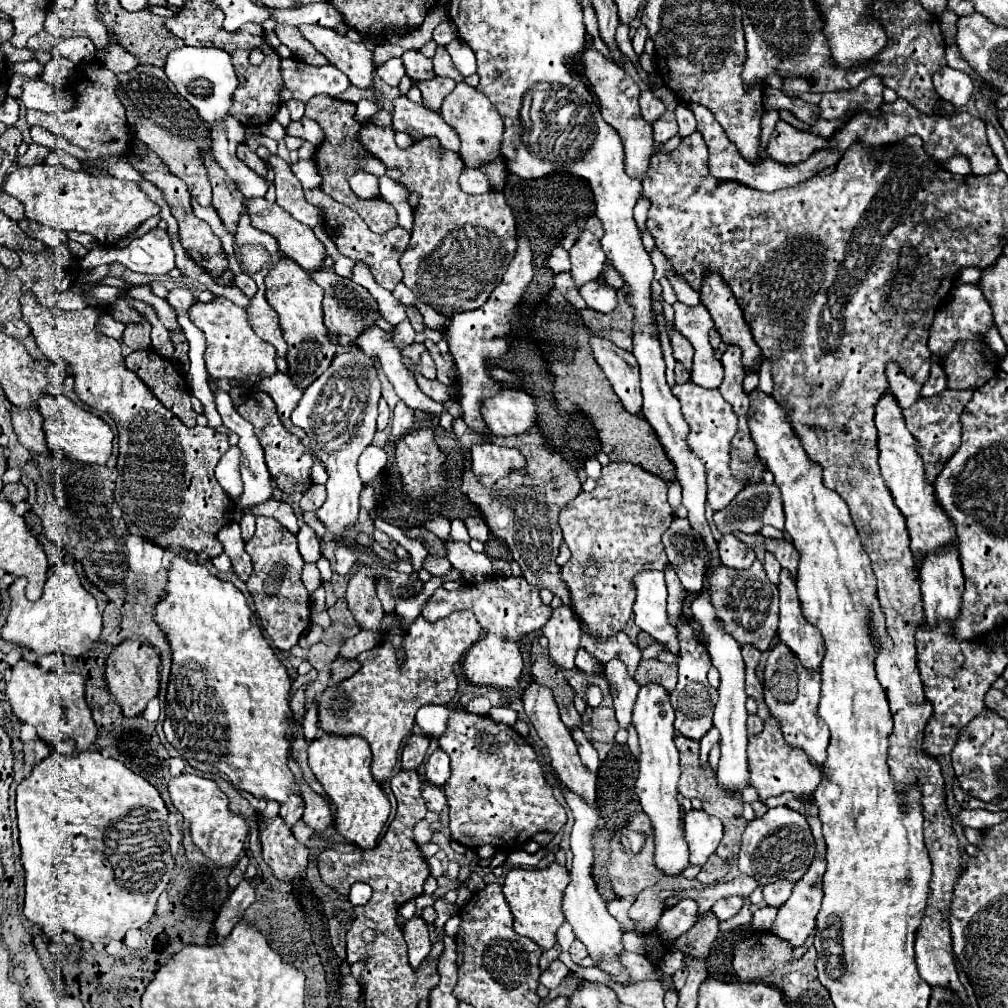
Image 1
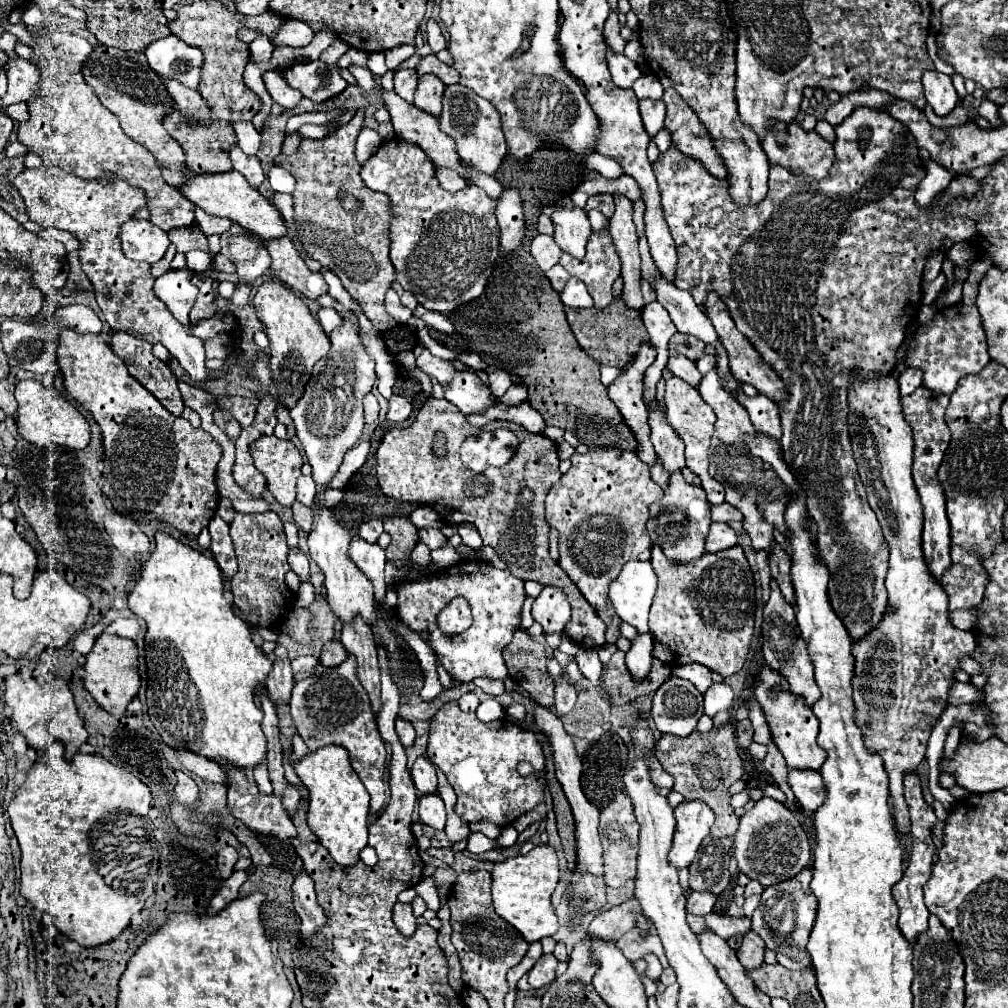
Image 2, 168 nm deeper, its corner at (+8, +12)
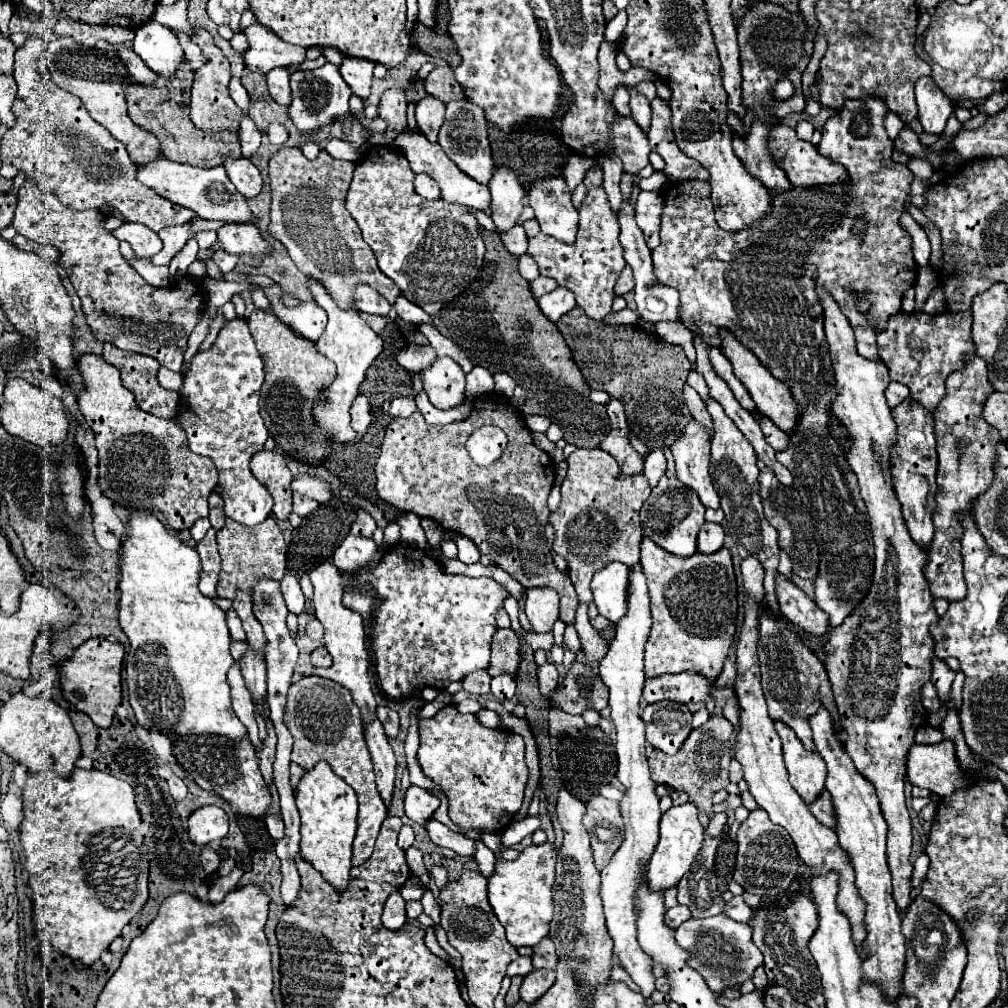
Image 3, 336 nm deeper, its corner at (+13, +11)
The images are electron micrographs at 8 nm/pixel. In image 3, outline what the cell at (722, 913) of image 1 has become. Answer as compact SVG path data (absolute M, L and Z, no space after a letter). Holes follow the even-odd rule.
M676 905L676 907L672 907L672 909L666 911L666 923L670 927L674 927L674 929L680 927L690 917L692 917L692 913L690 913L690 907L688 905Z

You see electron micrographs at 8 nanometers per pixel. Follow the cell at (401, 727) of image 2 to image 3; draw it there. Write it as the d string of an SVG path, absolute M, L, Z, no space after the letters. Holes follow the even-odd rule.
M378 707L378 709L376 709L376 715L378 715L378 719L382 721L386 735L388 735L388 737L396 737L398 731L400 731L398 713L392 711L392 709L388 709L388 707Z

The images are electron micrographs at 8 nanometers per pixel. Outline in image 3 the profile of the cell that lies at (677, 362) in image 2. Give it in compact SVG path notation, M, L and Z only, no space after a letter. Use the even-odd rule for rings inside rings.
M684 383L684 403L686 403L688 411L692 413L692 417L696 417L698 421L702 421L702 423L712 431L710 413L706 411L706 405L704 405L704 401L700 399L700 395L698 395L688 383Z

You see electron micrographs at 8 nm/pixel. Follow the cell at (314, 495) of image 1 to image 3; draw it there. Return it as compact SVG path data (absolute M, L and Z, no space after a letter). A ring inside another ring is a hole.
M292 493L292 499L294 499L294 513L300 515L300 517L306 517L310 511L314 511L318 507L318 501L310 499L310 497L304 497L300 493Z

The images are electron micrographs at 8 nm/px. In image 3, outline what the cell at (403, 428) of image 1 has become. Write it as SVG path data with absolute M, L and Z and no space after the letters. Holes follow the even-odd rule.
M398 397L390 403L390 415L392 417L410 417L416 411L414 397Z

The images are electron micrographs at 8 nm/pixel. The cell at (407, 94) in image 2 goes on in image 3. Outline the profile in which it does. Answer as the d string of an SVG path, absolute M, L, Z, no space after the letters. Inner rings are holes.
M392 87L382 95L380 101L380 117L388 123L388 129L384 133L372 133L370 141L376 145L390 145L398 131L406 127L406 91L402 87Z

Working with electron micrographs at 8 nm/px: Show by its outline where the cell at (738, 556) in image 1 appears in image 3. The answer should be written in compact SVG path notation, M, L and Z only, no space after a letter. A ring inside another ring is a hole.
M704 523L698 533L698 551L714 553L724 543L724 529L718 523Z

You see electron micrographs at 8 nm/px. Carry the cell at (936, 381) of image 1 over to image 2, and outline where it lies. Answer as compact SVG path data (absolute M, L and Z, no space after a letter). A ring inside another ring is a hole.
M907 368L901 376L899 376L899 388L901 388L901 396L909 396L915 388L921 386L921 372L915 368Z

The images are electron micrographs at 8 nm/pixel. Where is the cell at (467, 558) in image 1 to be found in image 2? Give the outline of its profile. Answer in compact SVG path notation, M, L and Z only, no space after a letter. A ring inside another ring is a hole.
M419 528L417 530L417 534L419 534L419 542L423 542L423 544L427 544L429 548L439 548L439 546L443 546L443 542L447 540L439 530L435 530L435 528Z

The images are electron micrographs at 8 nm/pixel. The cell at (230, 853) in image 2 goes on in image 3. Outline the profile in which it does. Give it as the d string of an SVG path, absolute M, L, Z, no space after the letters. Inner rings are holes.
M204 847L200 859L202 859L202 867L204 867L206 873L214 873L218 869L218 865L220 865L220 857L212 847Z

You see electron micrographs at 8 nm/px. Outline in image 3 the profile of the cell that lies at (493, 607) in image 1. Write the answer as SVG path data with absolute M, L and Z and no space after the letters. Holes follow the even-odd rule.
M396 545L390 551L386 551L382 555L382 559L378 563L374 563L370 569L362 569L362 573L356 573L356 581L354 587L366 589L366 587L374 589L374 595L378 599L376 603L376 625L372 631L372 651L374 651L374 663L376 663L376 673L380 679L380 687L390 695L390 697L408 697L414 689L422 689L424 685L436 687L438 691L444 691L452 681L462 681L468 673L476 671L476 669L488 669L490 667L490 645L492 645L492 637L498 631L496 625L496 611L504 607L504 599L510 595L498 581L494 581L492 577L468 577L468 575L448 575L440 569L439 562L430 554L420 549L406 549L404 545Z

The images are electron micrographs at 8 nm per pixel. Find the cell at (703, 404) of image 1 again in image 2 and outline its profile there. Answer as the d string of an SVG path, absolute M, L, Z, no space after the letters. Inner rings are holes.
M675 376L667 380L665 406L667 406L667 422L675 428L675 432L679 432L679 438L685 442L685 462L687 462L687 468L695 476L699 476L701 486L707 492L709 504L723 504L725 490L707 470L707 448L709 448L709 440L713 436L713 424L717 420L715 412L707 404L703 404L701 394L697 392L697 388L691 388L687 382L683 382L683 380L675 378Z

